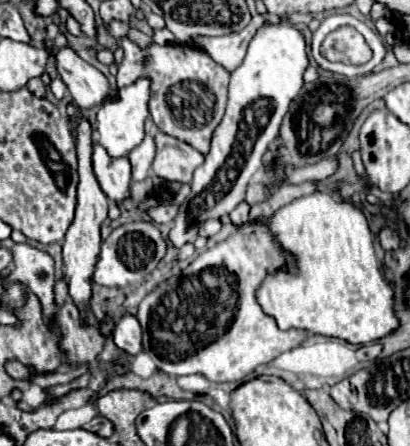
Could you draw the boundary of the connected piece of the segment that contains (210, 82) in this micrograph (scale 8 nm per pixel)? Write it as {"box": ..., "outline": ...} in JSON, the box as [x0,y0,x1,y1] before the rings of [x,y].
{"box":[117,38,229,154],"outline":[[[127,38],[121,42],[121,48],[125,50],[125,56],[119,64],[117,86],[123,88],[137,82],[137,78],[147,78],[151,82],[149,114],[157,128],[169,136],[185,140],[201,154],[207,154],[213,130],[221,124],[225,114],[229,72],[211,60],[207,52],[191,44],[149,44],[147,48],[141,48]]]}

